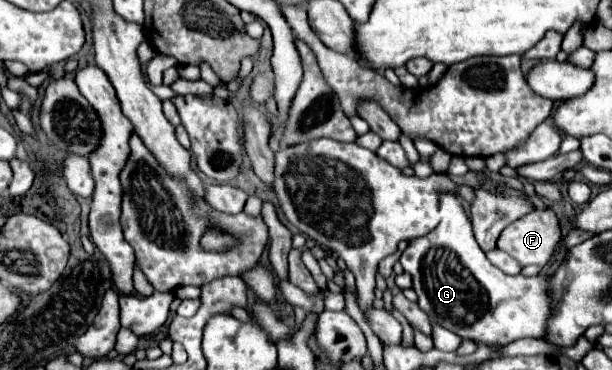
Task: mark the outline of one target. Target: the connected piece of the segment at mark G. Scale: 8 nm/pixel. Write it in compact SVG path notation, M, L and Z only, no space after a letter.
M442 193L440 195L440 213L442 219L436 229L432 229L428 235L412 239L406 247L406 251L400 257L400 265L406 273L412 275L414 291L418 295L418 305L428 313L432 321L446 327L448 331L454 331L460 337L474 339L484 345L492 343L512 343L522 337L534 337L542 339L546 335L546 323L552 315L552 285L548 275L536 275L536 277L524 277L524 275L506 275L498 267L494 267L484 251L478 247L474 235L472 235L472 223L462 207L462 199L454 193Z

